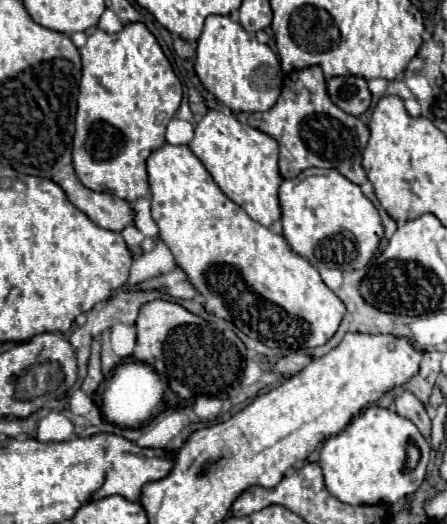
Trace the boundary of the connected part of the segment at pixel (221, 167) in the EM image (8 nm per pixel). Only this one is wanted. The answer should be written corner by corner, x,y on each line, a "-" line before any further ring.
209,110
195,126
195,138
189,142
189,148
203,162
221,192
239,204
251,220
263,226
281,220
277,190
283,178
277,168
279,144
275,138
249,124
241,124
235,116
227,116
221,110

